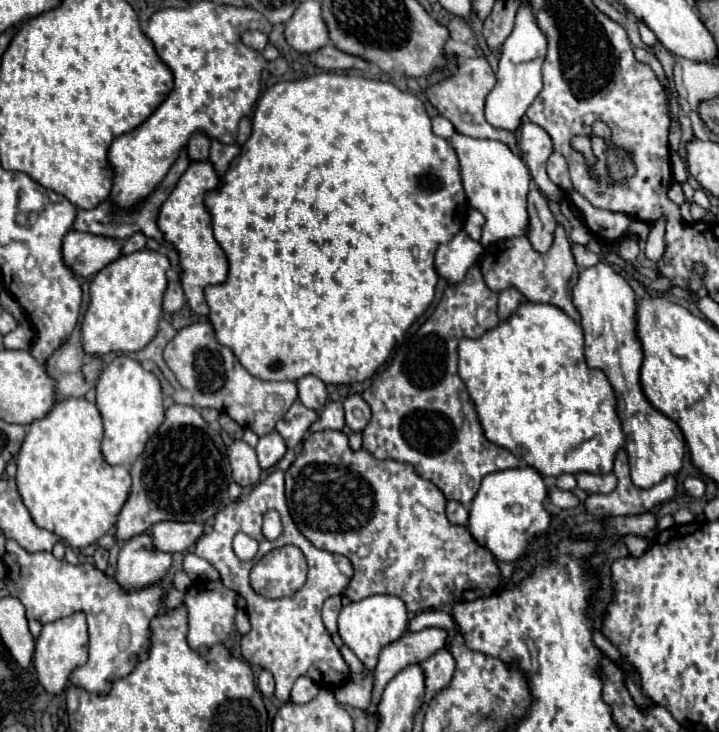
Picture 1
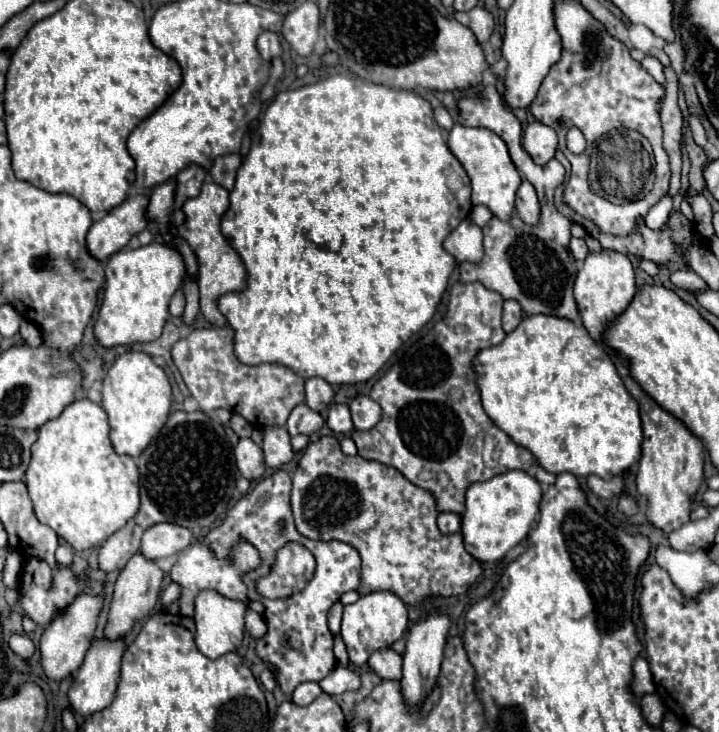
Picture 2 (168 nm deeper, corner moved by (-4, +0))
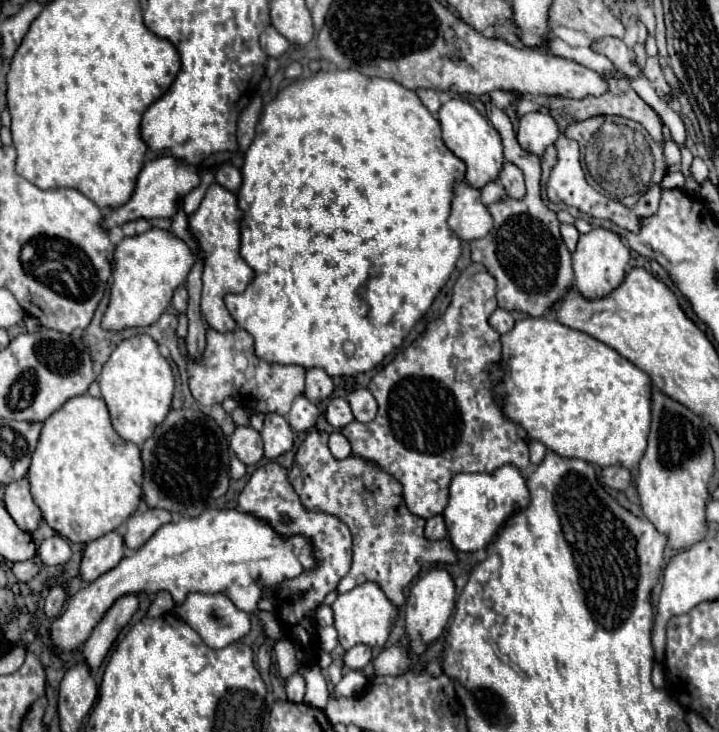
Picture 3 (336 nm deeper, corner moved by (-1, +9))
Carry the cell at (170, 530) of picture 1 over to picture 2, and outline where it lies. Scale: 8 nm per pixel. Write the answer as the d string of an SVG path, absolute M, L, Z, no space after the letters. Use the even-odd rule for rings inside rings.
M154 524L142 534L140 552L148 560L166 558L178 554L186 546L192 544L192 532L178 524Z

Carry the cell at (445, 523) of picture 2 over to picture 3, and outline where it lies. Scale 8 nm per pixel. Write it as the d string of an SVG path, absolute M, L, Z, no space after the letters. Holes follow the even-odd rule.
M435 515L435 517L427 519L425 537L429 537L429 539L443 539L445 535L447 535L447 527L445 527L443 515Z

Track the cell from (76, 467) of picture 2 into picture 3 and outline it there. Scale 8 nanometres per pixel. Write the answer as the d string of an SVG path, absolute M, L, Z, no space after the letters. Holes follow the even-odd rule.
M87 393L69 399L61 409L43 421L43 429L31 455L31 467L27 473L33 501L41 509L45 521L73 543L89 543L127 521L141 503L141 477L143 461L139 447L115 433L105 401Z

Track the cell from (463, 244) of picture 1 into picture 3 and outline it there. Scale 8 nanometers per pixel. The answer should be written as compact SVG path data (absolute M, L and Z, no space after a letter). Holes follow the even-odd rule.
M465 181L455 185L455 197L447 223L461 241L483 239L493 227L493 219L489 217L487 207L479 201L479 195L479 189L469 187Z

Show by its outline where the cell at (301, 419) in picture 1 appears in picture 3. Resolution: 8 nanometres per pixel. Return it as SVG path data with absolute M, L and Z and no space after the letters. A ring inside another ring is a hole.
M299 395L293 405L291 405L291 411L287 413L287 421L291 425L293 431L307 431L311 427L315 427L315 421L319 417L319 411L313 403L309 403L309 399L305 395Z

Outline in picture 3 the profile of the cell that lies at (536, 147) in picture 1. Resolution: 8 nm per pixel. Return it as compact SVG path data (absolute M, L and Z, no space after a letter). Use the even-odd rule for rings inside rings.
M547 111L527 113L519 121L517 139L519 139L519 145L529 153L543 155L545 147L555 143L557 137L559 137L559 127Z

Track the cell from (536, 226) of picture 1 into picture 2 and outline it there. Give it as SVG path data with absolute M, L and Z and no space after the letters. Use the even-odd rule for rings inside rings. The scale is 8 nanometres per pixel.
M522 180L516 192L516 216L520 216L526 224L536 224L540 216L540 202L536 198L536 190L528 180Z

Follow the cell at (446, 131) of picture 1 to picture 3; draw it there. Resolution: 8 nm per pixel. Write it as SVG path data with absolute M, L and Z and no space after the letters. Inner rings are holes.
M419 89L417 95L419 95L419 99L423 101L423 105L431 111L431 115L437 115L437 113L439 113L441 101L439 101L437 91L433 91L433 89Z

